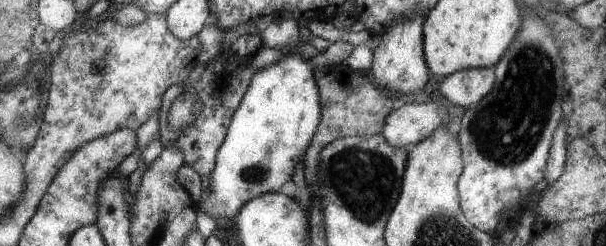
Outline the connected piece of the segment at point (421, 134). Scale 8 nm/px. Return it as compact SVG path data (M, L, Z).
M406 103L403 107L393 109L380 134L396 148L408 149L430 137L443 124L437 113L439 104Z

